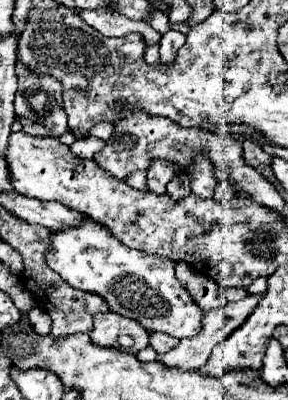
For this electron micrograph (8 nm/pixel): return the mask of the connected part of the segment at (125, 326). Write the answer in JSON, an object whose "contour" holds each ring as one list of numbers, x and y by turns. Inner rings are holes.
{"contour":[[111,311,97,313,93,321,93,331,89,333,91,341,99,347,117,347,117,335,133,337,133,345,127,349,127,353,137,353,139,349,145,349,149,345,147,331,133,319,119,317]]}

